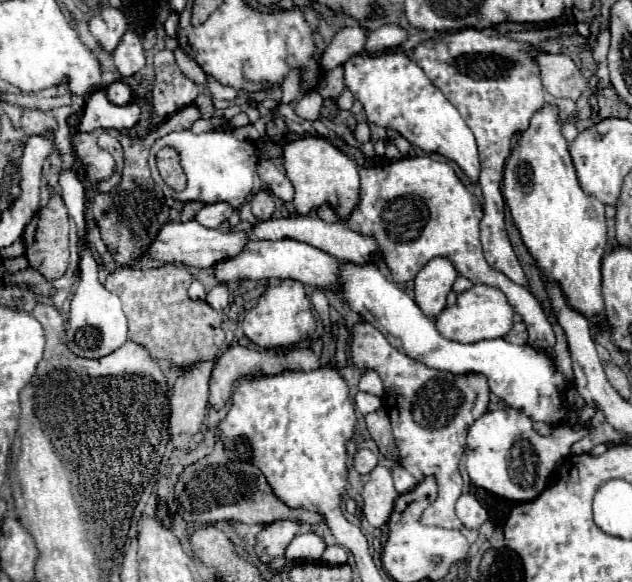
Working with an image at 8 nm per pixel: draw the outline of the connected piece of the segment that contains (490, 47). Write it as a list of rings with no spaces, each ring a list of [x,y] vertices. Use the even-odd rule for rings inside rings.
[[[476,28],[430,38],[416,46],[412,54],[412,60],[458,108],[460,116],[476,138],[480,156],[478,184],[484,192],[484,218],[480,222],[484,256],[494,270],[502,272],[520,286],[526,286],[526,276],[504,228],[504,198],[500,192],[500,180],[506,158],[510,156],[512,136],[516,132],[524,132],[530,124],[530,118],[540,110],[540,98],[544,90],[538,78],[538,66],[534,62],[536,54],[538,50],[534,46],[514,42],[504,36],[486,36]]]

